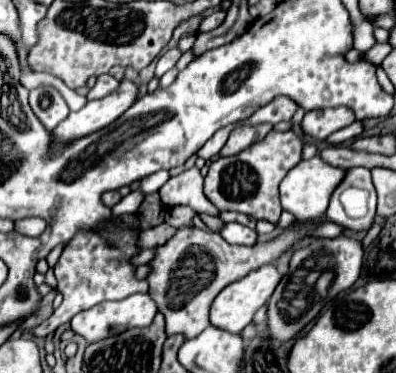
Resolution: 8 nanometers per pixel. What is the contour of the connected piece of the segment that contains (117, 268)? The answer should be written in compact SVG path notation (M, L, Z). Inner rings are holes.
M118 216L116 218L118 228L112 234L94 234L94 232L80 232L62 252L58 264L54 266L56 278L58 278L58 290L62 292L64 300L62 304L54 310L54 314L44 320L40 326L36 326L32 332L34 336L42 338L54 332L60 324L70 322L74 314L88 310L104 300L122 300L130 294L146 294L148 284L140 282L134 278L134 266L128 264L128 258L136 254L136 234L132 228L138 228L138 218L136 216ZM106 242L112 242L116 248L108 248Z

